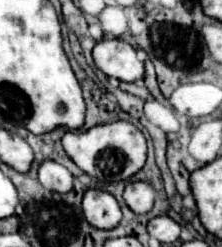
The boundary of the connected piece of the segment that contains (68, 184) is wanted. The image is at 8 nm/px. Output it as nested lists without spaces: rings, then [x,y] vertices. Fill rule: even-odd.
[[[43,160],[39,166],[39,182],[53,192],[69,192],[69,188],[73,188],[73,176],[71,172],[61,166],[55,160]]]

